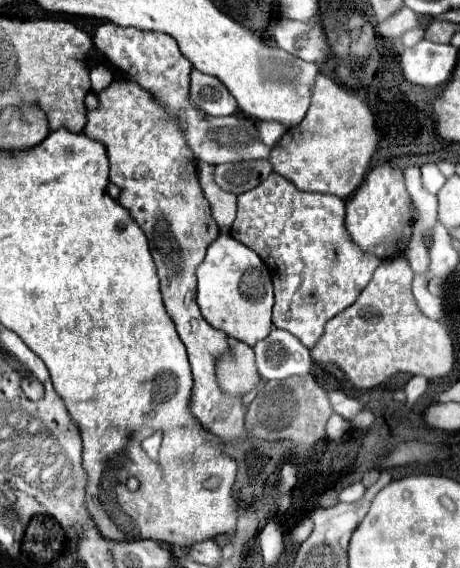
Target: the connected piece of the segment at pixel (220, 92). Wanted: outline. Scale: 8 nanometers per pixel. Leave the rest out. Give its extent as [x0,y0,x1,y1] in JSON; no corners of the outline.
[190,69,238,115]

